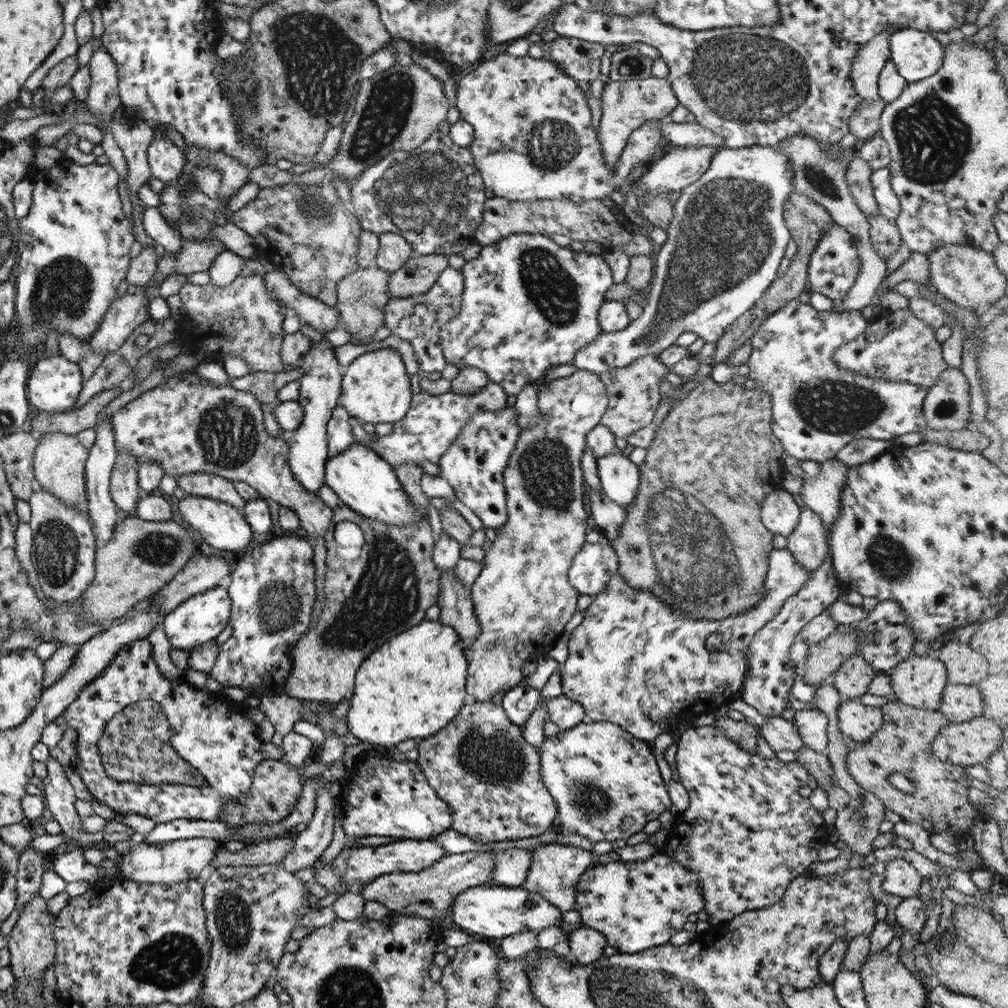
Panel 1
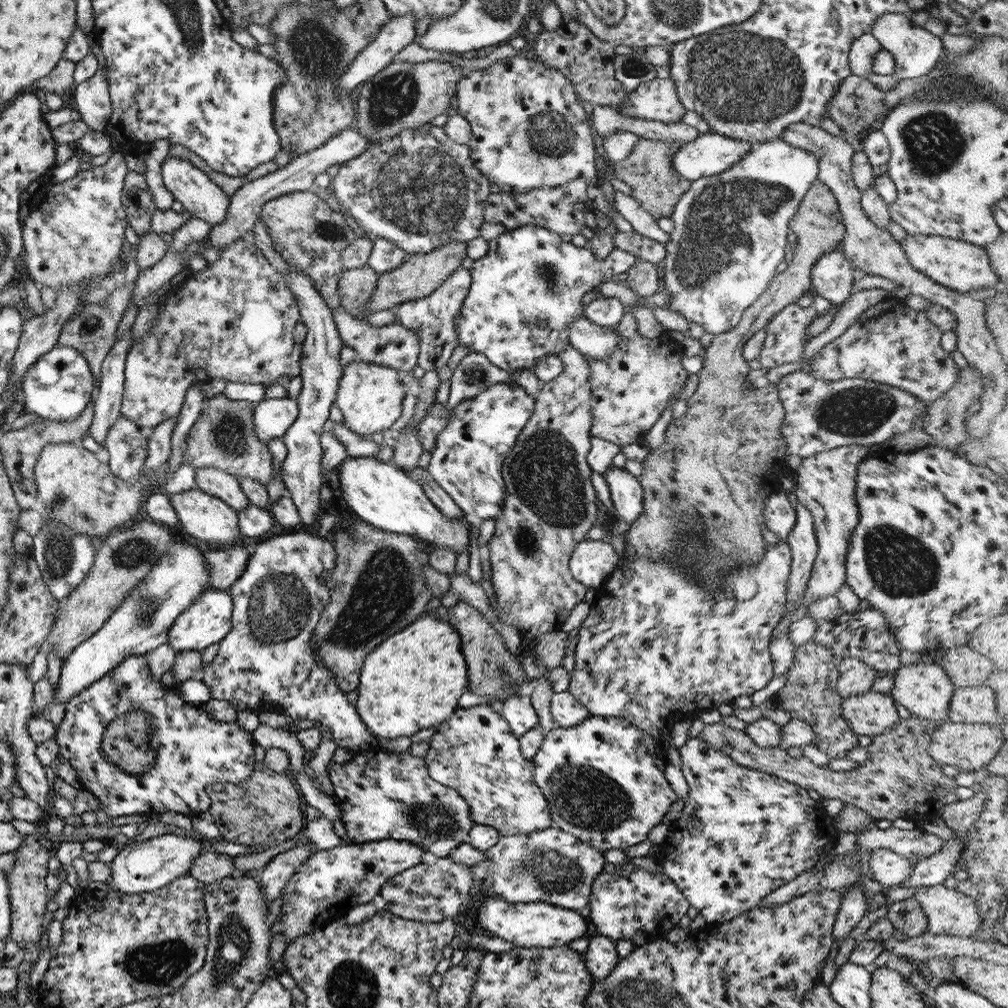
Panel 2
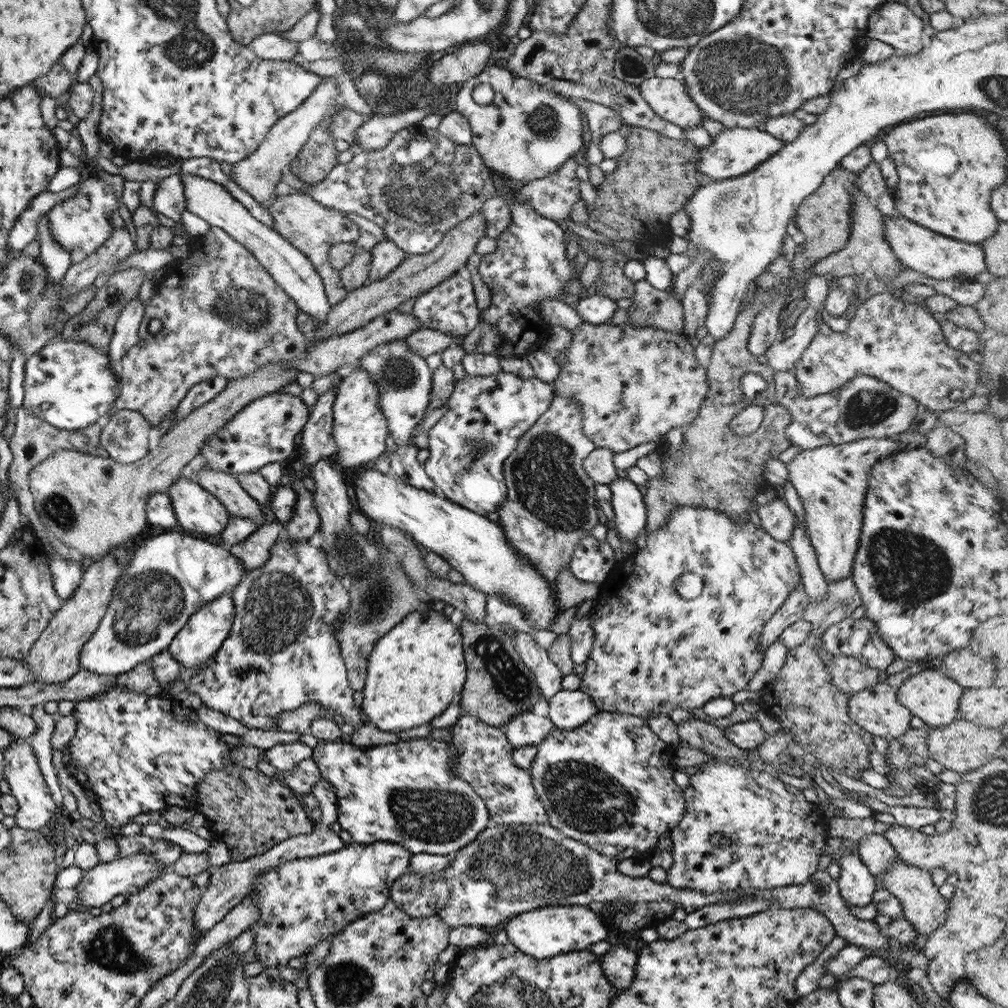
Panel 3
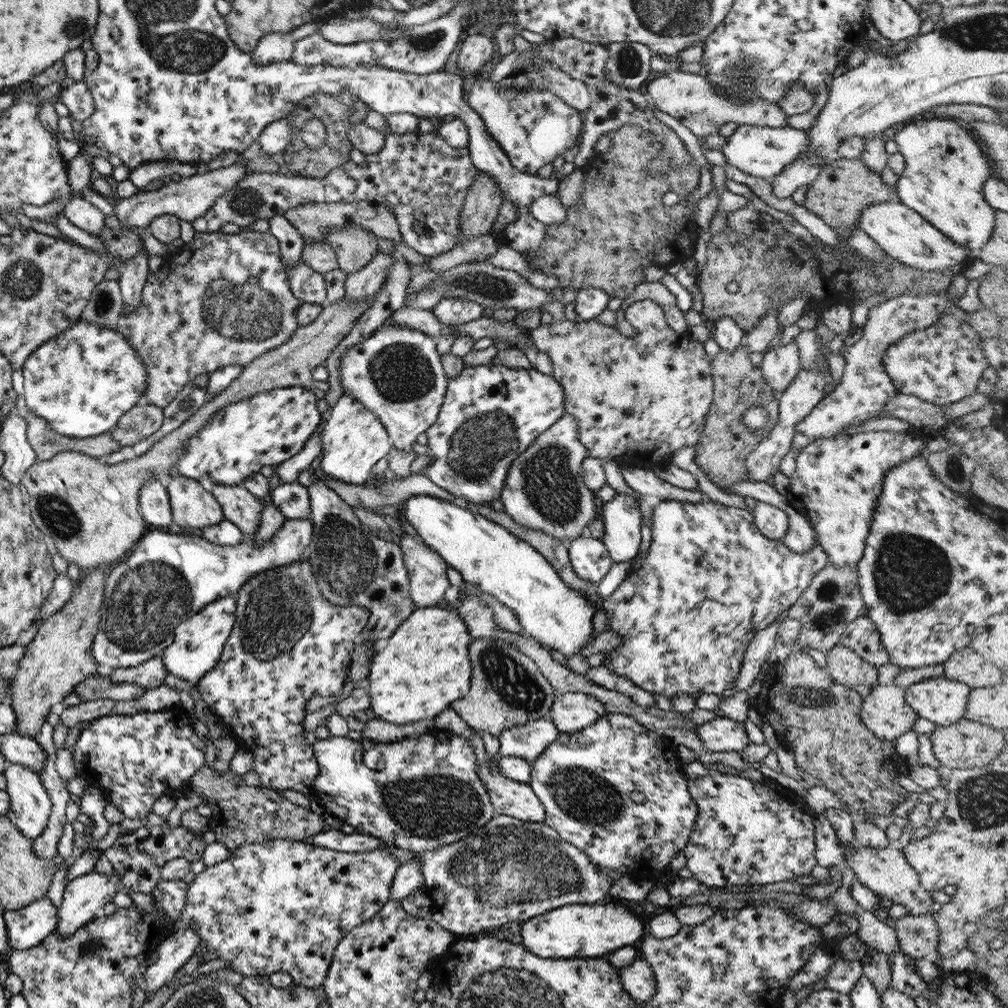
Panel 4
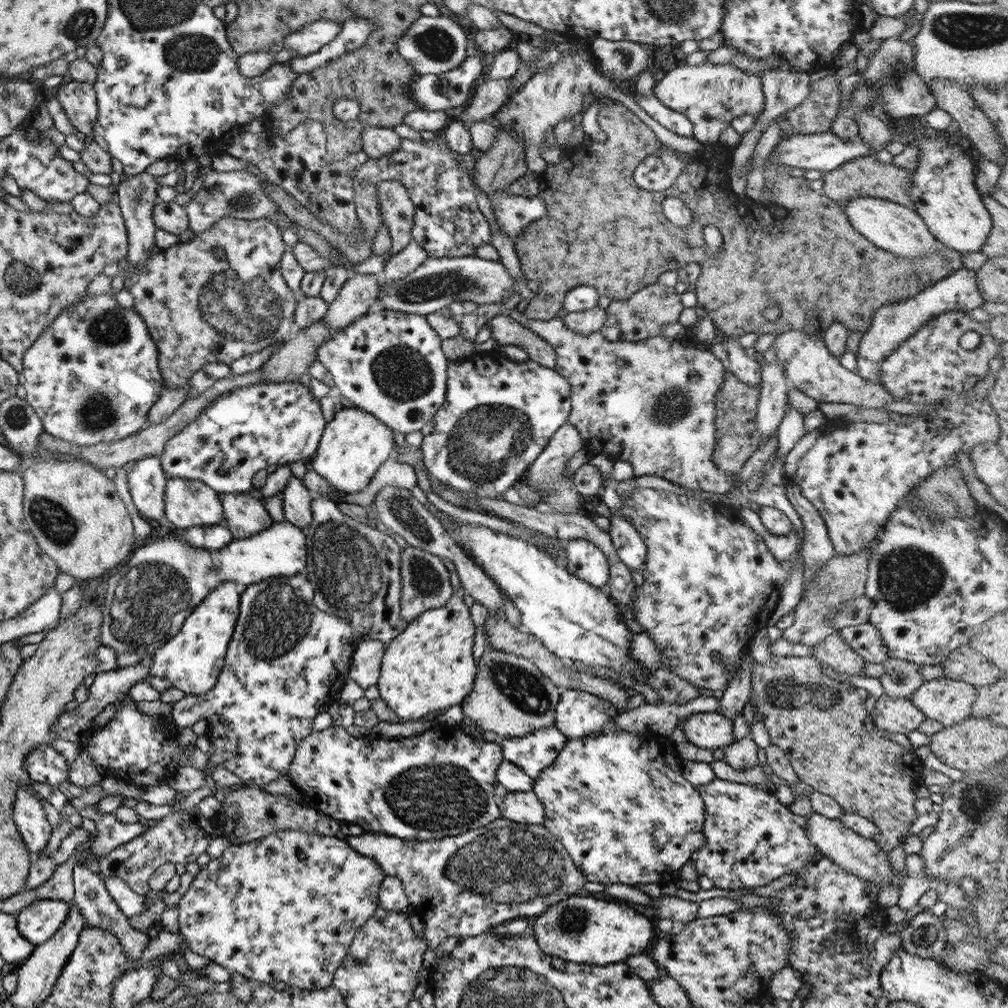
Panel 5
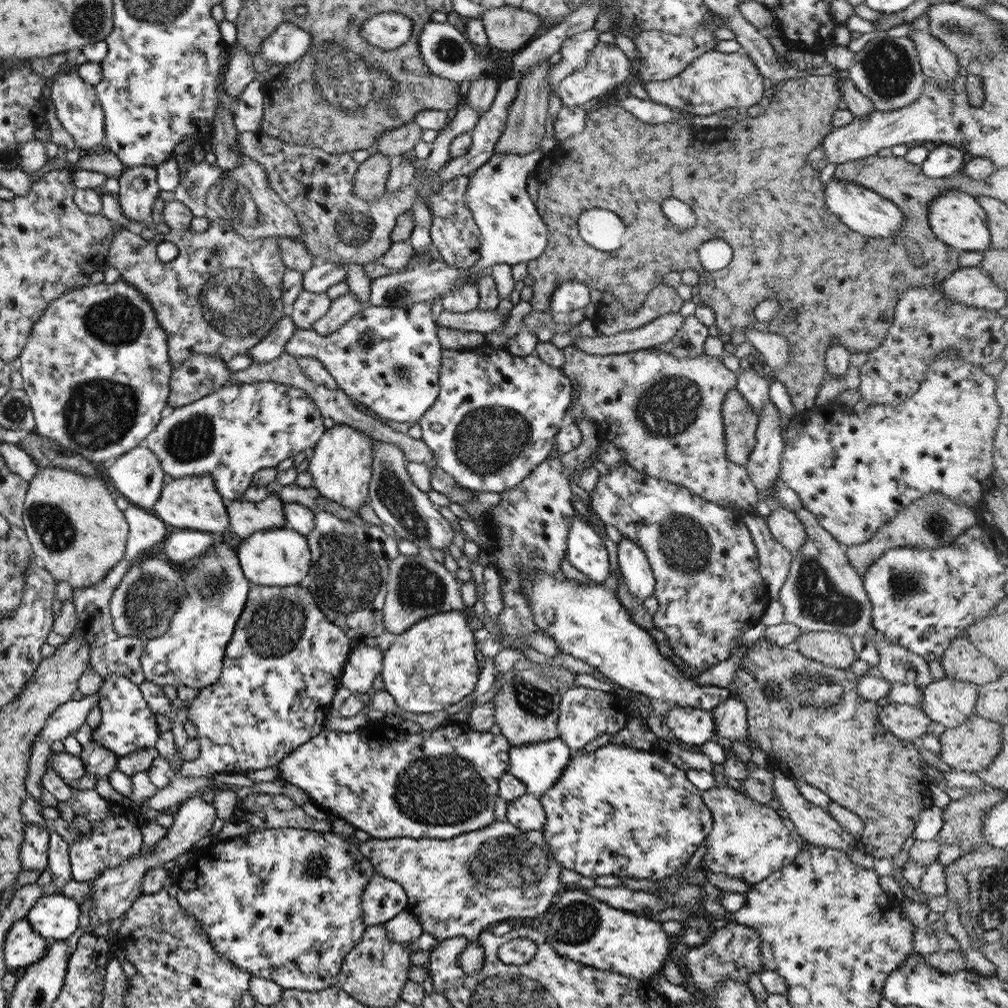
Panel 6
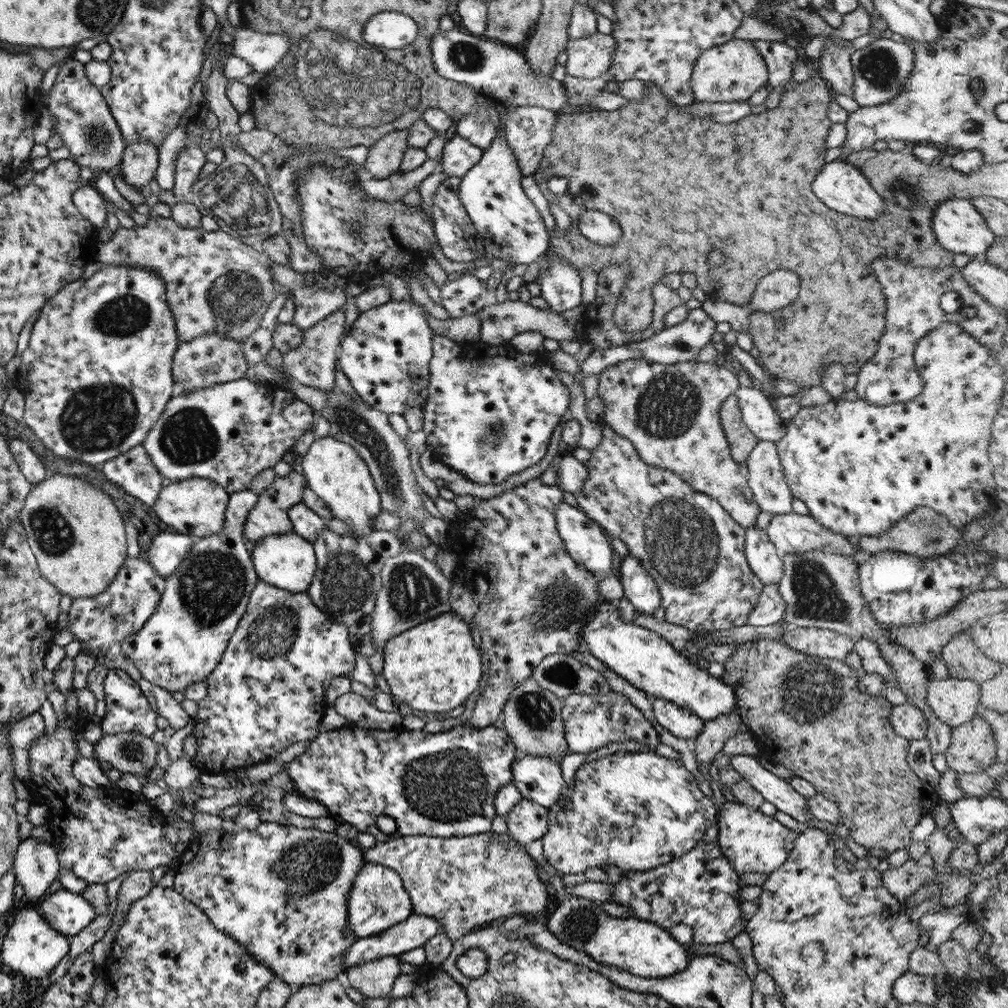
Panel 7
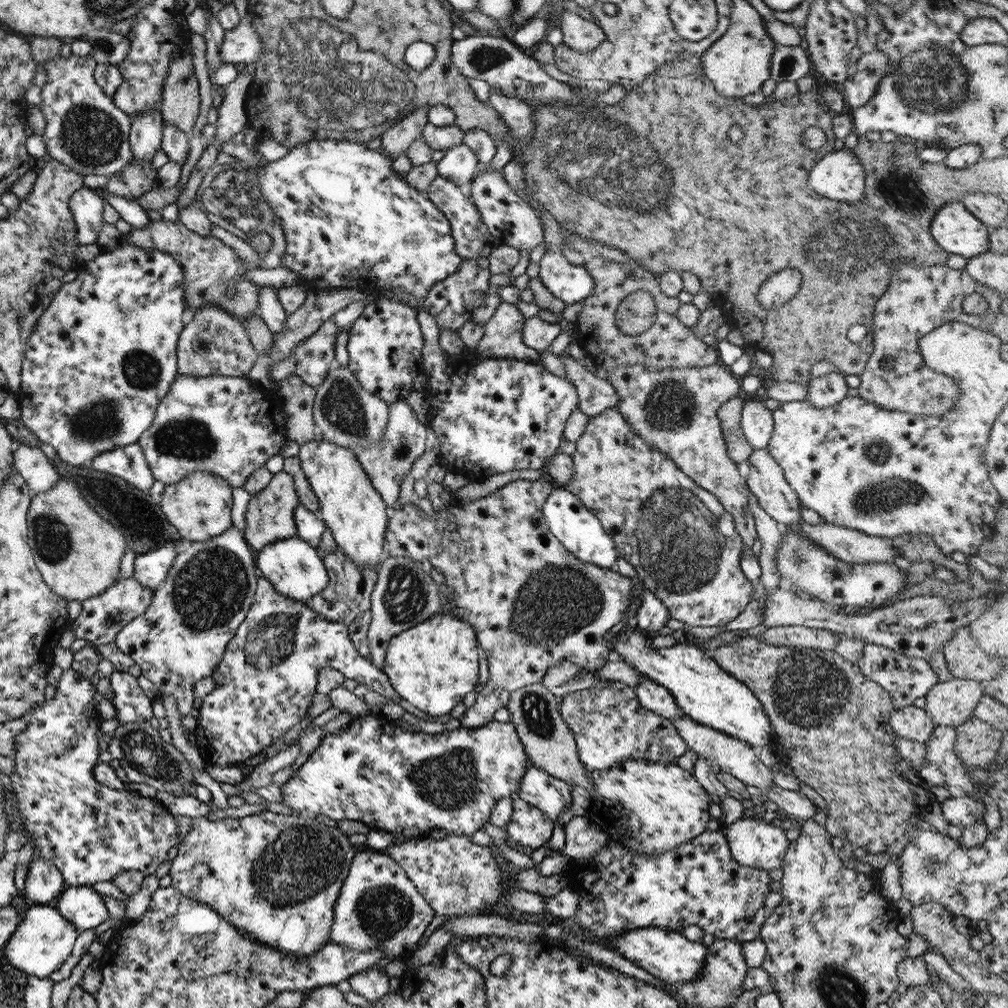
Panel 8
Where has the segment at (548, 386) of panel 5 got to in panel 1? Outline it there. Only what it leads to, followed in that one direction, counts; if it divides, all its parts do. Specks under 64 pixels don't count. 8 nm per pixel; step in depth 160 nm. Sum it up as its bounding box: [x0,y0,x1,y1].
[437,406,519,528]

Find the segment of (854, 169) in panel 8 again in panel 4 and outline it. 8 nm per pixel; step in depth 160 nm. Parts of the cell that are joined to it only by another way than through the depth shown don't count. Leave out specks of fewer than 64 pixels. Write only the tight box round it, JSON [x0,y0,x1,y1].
[856,200,974,271]

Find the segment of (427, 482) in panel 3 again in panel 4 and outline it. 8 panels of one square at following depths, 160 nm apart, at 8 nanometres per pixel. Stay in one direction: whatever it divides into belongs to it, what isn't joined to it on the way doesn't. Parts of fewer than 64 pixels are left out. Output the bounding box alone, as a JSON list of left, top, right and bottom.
[338,319,448,452]

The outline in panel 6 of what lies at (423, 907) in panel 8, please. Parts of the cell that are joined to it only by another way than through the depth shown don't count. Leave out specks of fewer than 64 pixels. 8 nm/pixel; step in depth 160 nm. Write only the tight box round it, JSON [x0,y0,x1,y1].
[361,872,406,926]

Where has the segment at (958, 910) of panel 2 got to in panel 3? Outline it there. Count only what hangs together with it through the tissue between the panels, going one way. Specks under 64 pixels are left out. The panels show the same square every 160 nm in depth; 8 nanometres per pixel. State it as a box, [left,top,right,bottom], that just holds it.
[876,860,949,948]

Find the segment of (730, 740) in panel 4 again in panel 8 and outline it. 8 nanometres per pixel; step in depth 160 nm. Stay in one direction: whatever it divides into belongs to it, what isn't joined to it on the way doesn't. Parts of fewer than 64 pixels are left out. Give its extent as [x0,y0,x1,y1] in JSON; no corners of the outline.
[633,675,681,722]

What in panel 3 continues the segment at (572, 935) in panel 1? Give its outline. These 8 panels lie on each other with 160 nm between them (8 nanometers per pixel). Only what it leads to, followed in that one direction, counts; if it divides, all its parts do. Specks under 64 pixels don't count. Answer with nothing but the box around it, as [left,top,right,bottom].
[600,944,636,989]

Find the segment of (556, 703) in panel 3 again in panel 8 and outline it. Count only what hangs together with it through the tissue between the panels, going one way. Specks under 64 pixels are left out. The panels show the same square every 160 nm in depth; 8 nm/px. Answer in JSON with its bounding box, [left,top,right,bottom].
[558,680,688,771]

